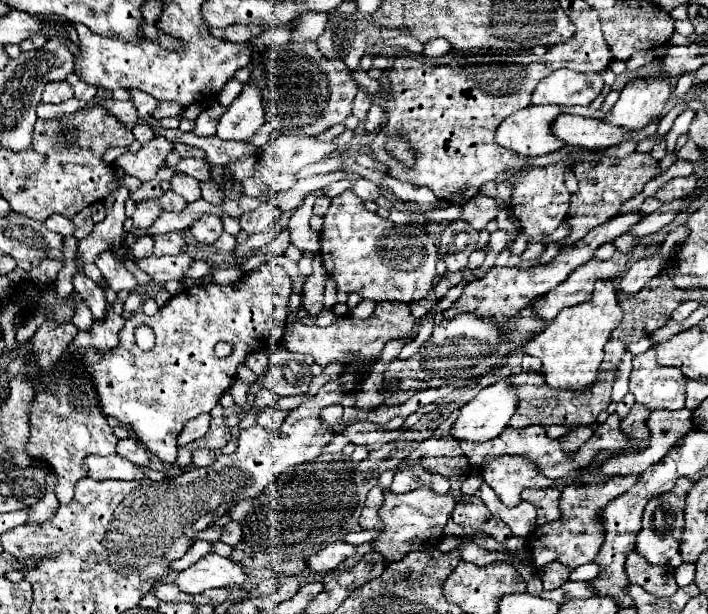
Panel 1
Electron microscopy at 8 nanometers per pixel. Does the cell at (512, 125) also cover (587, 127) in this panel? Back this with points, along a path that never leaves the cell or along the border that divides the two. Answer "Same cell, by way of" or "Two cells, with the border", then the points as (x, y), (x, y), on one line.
Two cells, with the border (562, 113), (554, 121), (554, 123), (551, 124), (550, 131), (554, 133), (556, 137), (559, 137), (559, 140), (562, 140), (566, 147)

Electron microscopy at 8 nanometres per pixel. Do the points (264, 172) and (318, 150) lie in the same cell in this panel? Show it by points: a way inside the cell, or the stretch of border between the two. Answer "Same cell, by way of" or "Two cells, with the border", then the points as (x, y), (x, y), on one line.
Same cell, by way of (291, 164)

